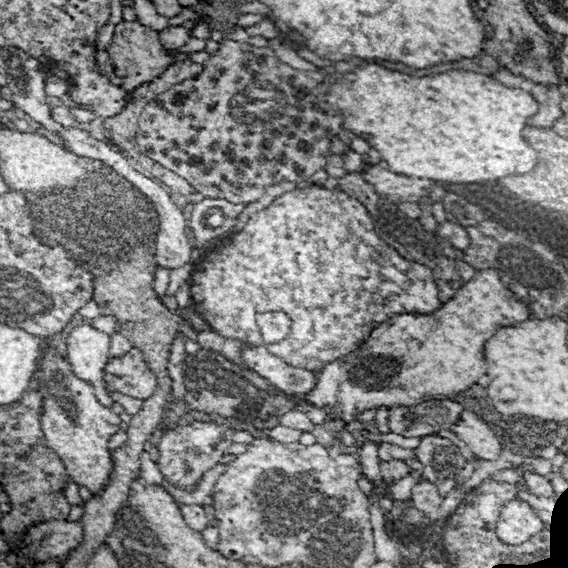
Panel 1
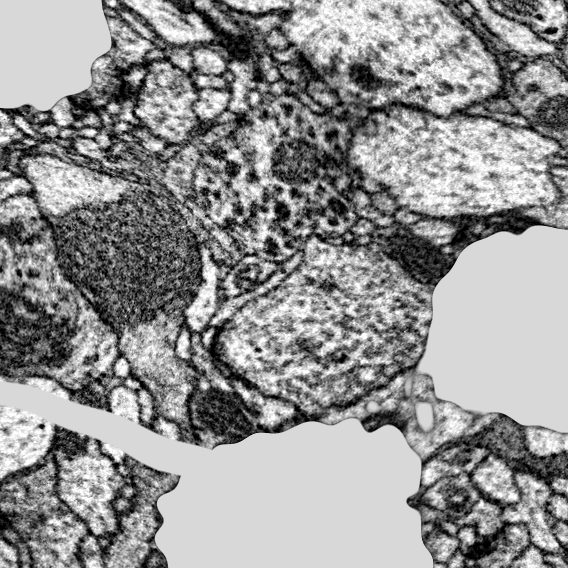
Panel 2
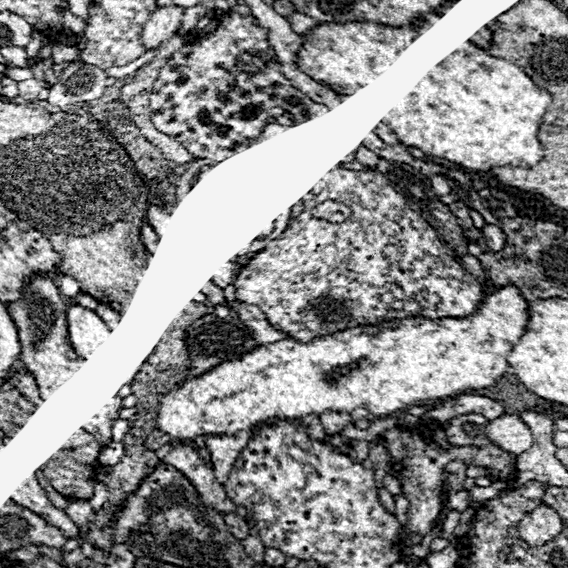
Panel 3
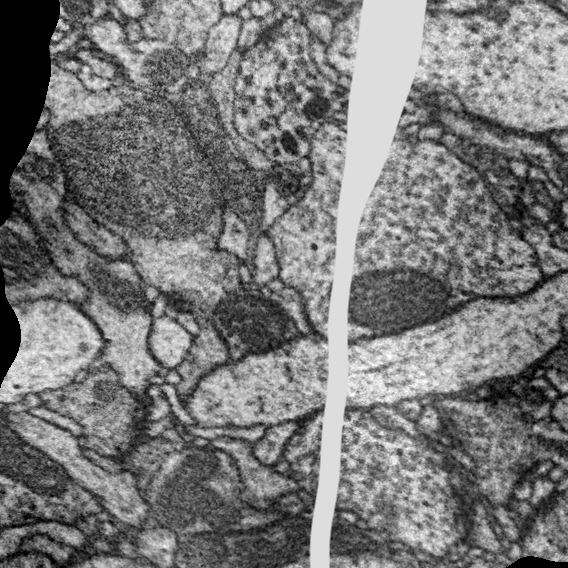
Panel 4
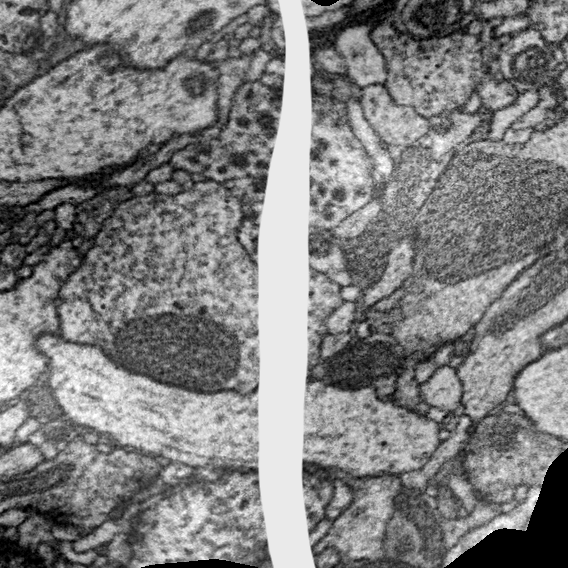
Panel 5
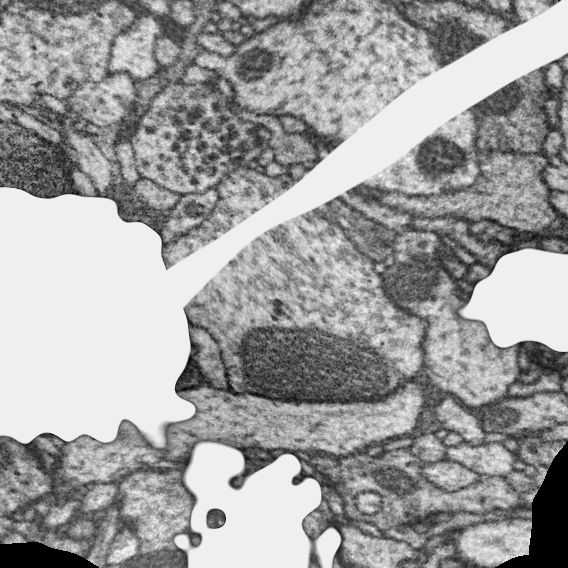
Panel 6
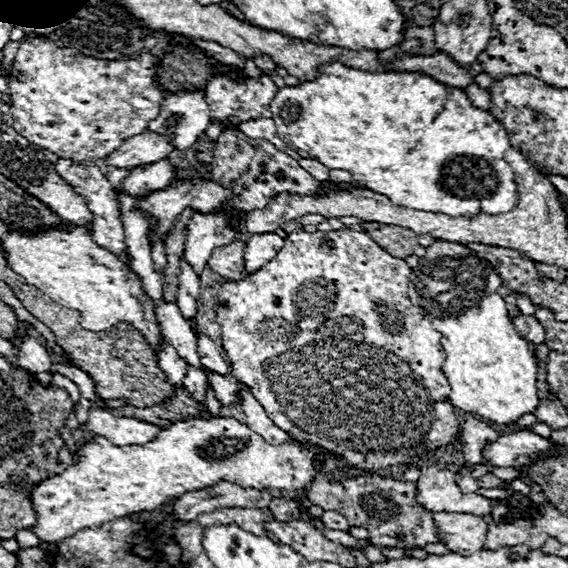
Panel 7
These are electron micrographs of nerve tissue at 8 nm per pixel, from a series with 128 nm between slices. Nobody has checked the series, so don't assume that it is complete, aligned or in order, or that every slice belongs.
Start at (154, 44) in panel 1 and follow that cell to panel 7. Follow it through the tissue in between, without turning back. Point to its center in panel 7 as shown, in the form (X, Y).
(82, 108)

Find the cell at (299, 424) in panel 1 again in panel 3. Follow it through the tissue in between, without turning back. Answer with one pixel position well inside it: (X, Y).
(332, 422)

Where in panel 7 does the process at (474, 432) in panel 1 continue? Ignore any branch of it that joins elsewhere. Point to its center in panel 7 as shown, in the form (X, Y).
(465, 534)

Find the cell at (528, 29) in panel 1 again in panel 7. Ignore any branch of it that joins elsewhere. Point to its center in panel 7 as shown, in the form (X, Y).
(553, 128)

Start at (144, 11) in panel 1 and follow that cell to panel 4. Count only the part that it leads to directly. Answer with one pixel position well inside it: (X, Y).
(261, 8)

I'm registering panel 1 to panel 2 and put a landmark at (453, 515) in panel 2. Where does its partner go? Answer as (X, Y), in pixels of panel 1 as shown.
(438, 466)

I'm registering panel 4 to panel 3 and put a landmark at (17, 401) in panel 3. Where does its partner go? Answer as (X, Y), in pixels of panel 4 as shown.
(98, 398)

